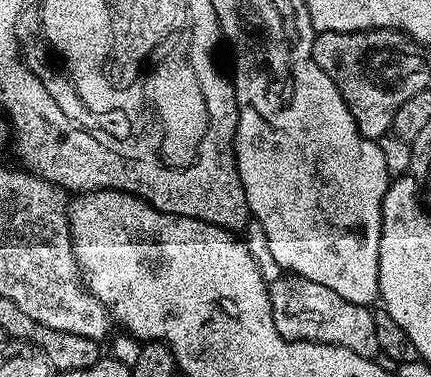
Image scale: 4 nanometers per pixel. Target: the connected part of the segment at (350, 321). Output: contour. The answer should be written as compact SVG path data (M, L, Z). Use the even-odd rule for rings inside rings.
M285 273L280 277L284 278L271 279L268 295L274 328L278 328L287 342L321 342L341 346L370 359L380 354L378 335L374 332L374 313L369 307L350 304L350 300L342 300L338 292L297 274Z

